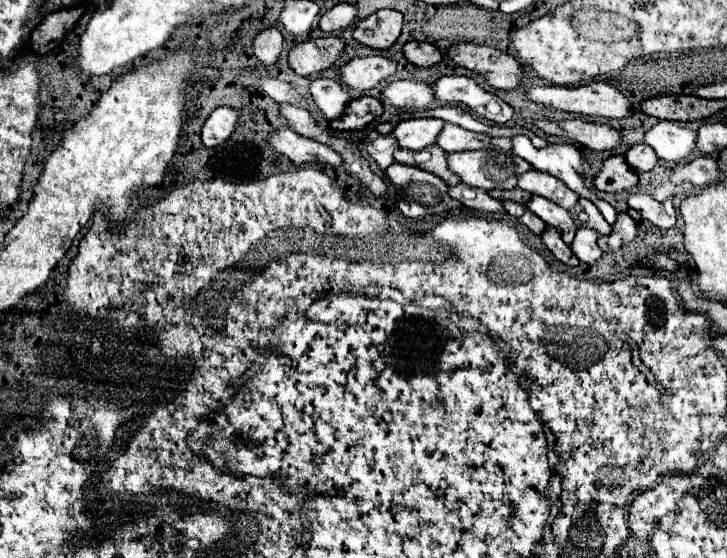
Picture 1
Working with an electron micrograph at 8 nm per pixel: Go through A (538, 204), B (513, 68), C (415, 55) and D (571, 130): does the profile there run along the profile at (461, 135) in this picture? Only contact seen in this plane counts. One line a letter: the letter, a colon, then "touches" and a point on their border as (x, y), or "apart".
A: apart
B: apart
C: apart
D: apart

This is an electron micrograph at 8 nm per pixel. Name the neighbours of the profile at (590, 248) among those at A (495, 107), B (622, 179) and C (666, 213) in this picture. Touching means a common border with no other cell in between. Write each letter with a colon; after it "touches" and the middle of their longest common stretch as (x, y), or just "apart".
A: apart
B: apart
C: apart

